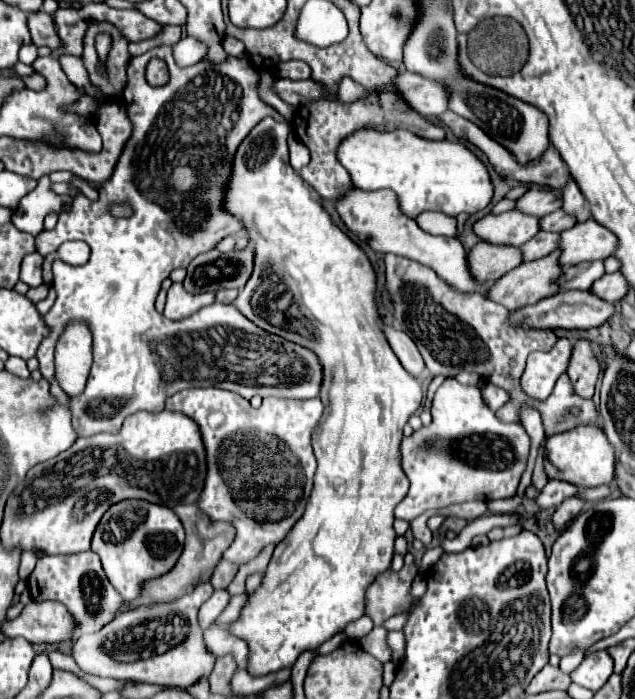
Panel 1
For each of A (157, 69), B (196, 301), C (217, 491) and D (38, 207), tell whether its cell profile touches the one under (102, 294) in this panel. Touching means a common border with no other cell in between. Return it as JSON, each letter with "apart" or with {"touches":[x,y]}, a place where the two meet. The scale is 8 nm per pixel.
{"A":{"touches":[167,71]},"B":{"touches":[186,317]},"C":{"touches":[207,386]},"D":{"touches":[70,207]}}

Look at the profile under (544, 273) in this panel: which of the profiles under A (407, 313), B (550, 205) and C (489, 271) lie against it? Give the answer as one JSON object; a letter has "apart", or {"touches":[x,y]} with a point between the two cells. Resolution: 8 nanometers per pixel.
{"A":{"touches":[497,303]},"B":"apart","C":{"touches":[506,273]}}

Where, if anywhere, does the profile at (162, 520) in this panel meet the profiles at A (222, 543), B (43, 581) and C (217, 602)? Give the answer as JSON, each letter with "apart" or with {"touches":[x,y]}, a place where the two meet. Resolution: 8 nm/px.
{"A":{"touches":[171,568]},"B":{"touches":[106,575]},"C":"apart"}

